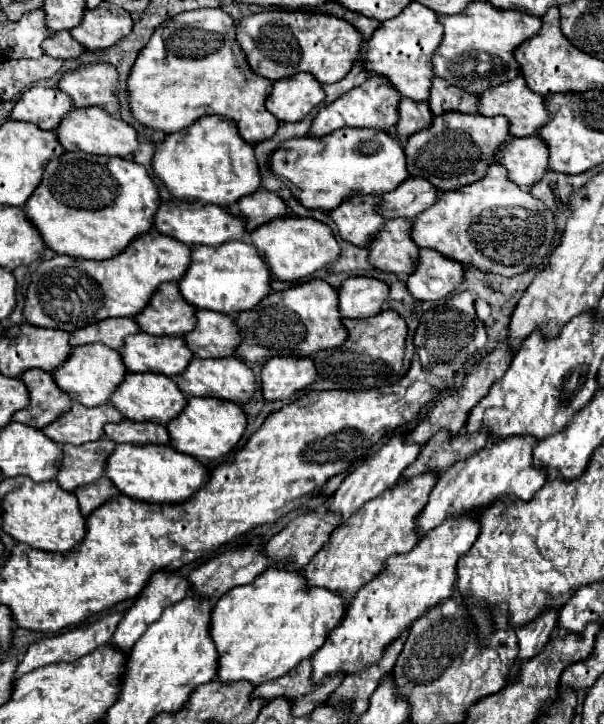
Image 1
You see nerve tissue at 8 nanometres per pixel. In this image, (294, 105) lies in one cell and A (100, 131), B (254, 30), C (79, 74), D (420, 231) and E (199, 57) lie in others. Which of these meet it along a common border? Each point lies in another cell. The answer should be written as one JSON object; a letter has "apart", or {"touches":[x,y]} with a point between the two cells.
{"A":"apart","B":{"touches":[300,72]},"C":"apart","D":"apart","E":{"touches":[267,108]}}

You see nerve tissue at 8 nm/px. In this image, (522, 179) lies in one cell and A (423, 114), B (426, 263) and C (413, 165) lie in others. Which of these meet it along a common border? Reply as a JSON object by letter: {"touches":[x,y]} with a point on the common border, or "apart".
{"A":"apart","B":"apart","C":{"touches":[499,148]}}

